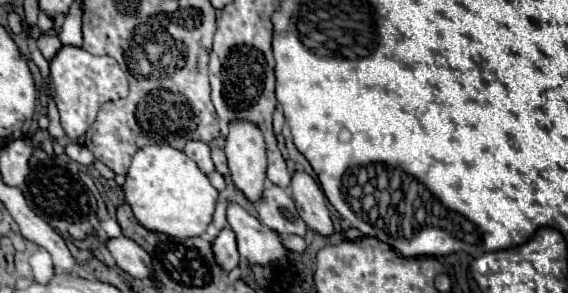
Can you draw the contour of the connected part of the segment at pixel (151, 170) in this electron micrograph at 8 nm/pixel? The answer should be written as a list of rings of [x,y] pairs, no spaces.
[[[151,144],[137,150],[127,182],[123,186],[125,200],[129,202],[135,218],[153,232],[163,232],[175,238],[201,236],[213,220],[219,192],[211,186],[209,178],[189,160],[181,150],[167,144]]]

